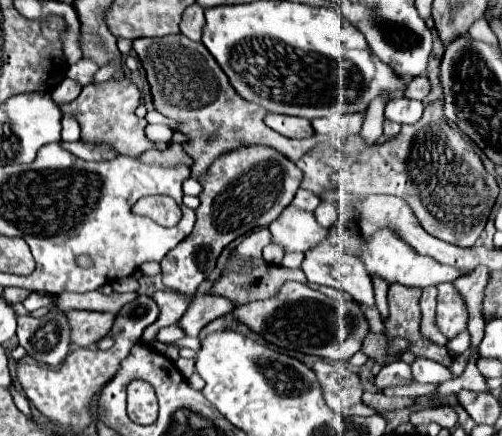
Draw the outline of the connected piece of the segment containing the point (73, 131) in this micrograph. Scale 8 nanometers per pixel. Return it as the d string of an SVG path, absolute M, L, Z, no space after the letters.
M63 115L63 141L79 141L79 123L75 123L69 115Z

